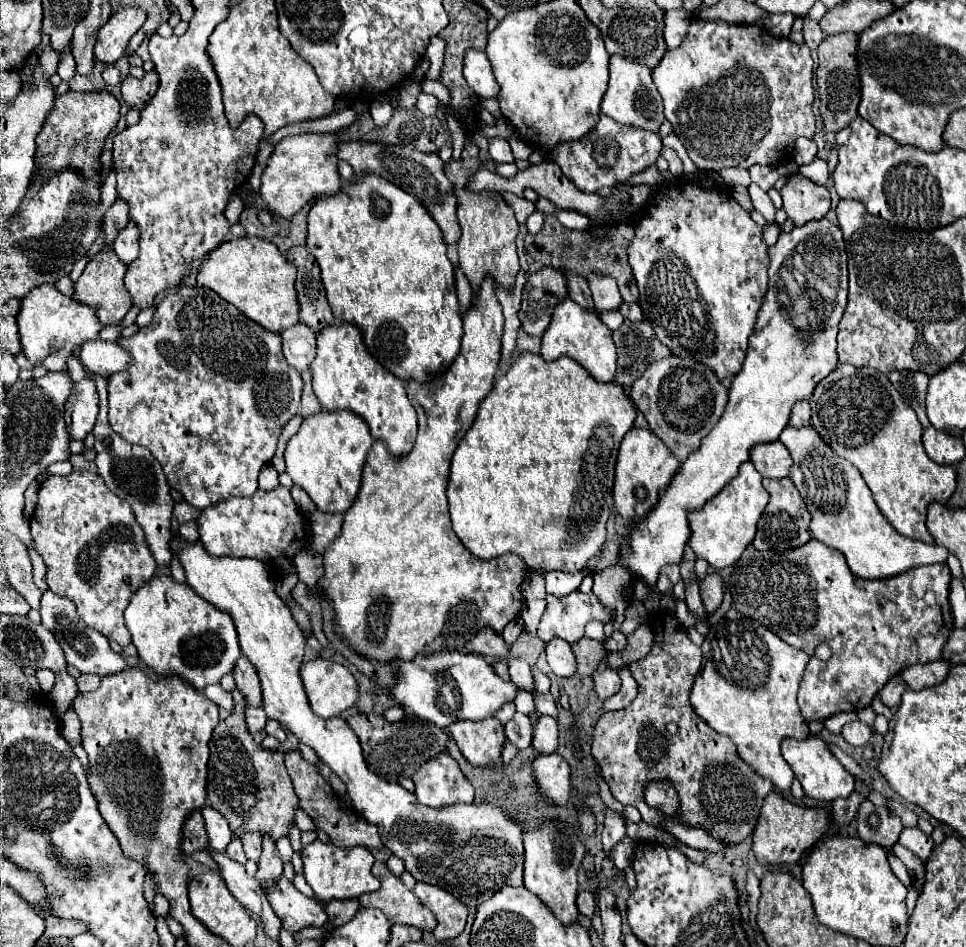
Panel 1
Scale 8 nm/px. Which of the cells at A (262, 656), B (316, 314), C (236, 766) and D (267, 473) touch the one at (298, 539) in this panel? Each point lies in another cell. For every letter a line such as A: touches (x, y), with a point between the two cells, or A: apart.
A: touches (232, 556)
B: apart
C: apart
D: touches (268, 490)

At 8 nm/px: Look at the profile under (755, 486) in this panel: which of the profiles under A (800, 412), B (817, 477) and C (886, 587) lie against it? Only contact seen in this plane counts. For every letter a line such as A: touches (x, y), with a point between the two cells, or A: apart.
A: apart
B: apart
C: touches (742, 553)

